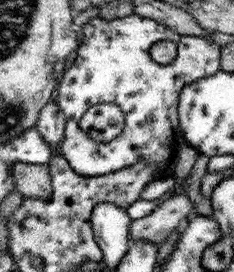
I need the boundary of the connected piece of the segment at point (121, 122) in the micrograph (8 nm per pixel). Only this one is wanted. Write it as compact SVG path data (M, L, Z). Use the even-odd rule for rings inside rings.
M113 103L90 106L79 121L80 129L96 142L109 142L126 127L124 112Z

